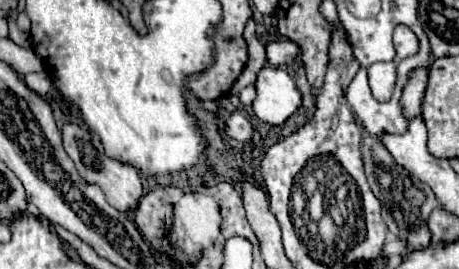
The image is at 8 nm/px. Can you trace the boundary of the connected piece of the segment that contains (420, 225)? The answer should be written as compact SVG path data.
M367 134L363 138L361 158L363 158L367 182L373 190L373 194L377 196L377 200L381 202L381 214L383 214L385 224L389 226L389 232L395 234L395 238L407 242L407 252L417 252L417 250L429 248L431 232L427 228L427 218L429 218L431 210L437 208L437 198L431 192L431 188L427 184L415 180L415 176L411 176L403 166L399 166L377 136Z

